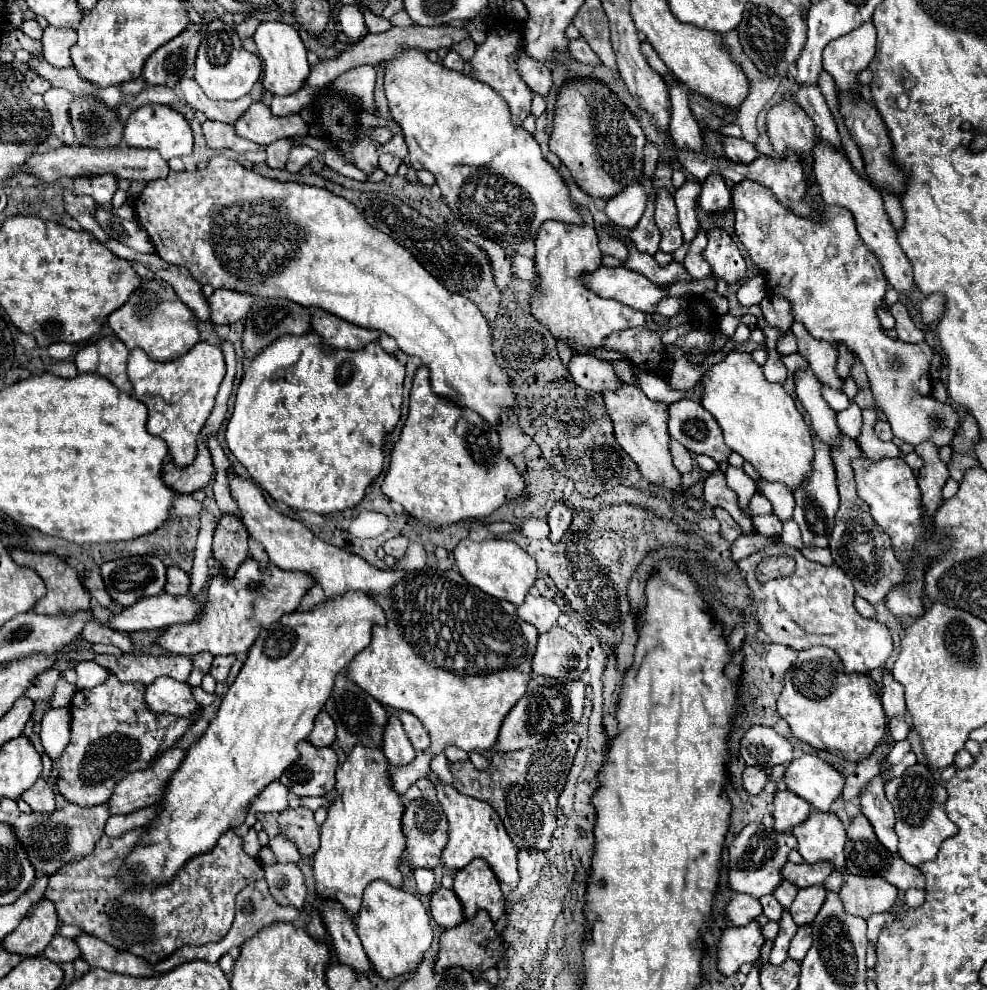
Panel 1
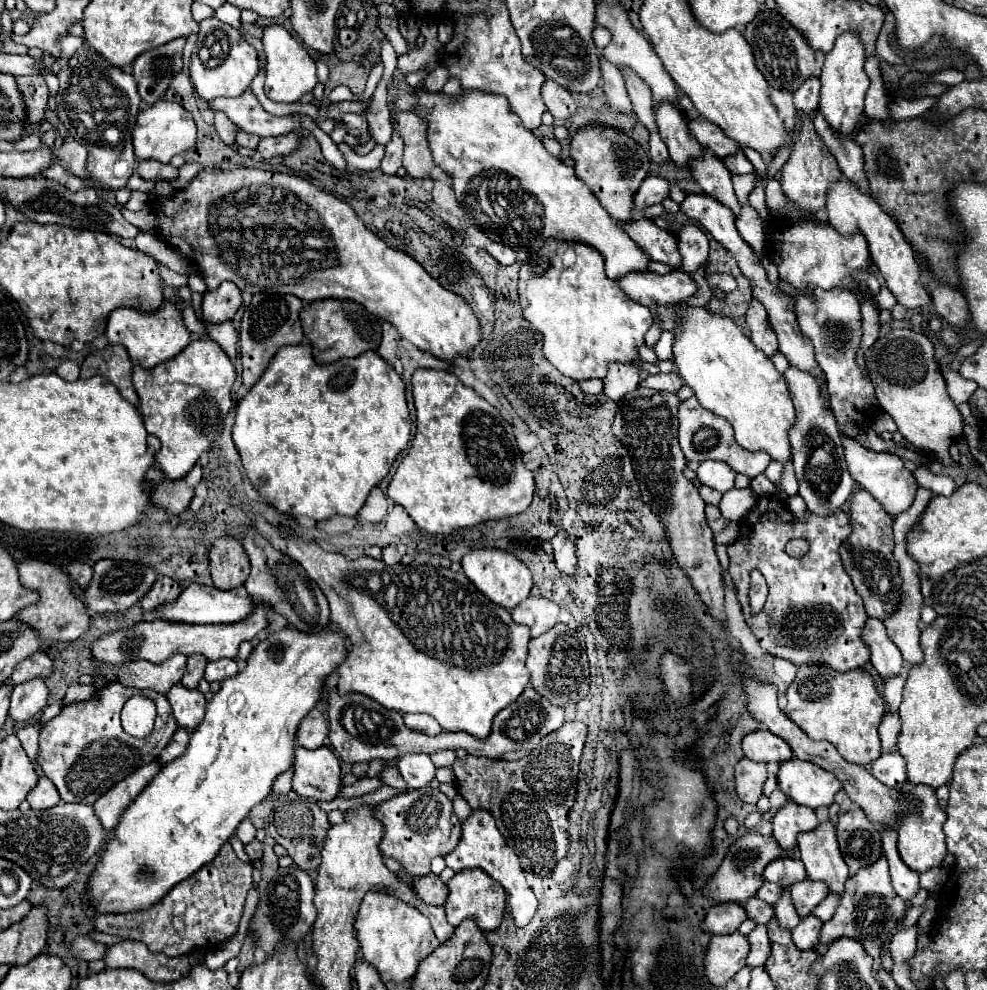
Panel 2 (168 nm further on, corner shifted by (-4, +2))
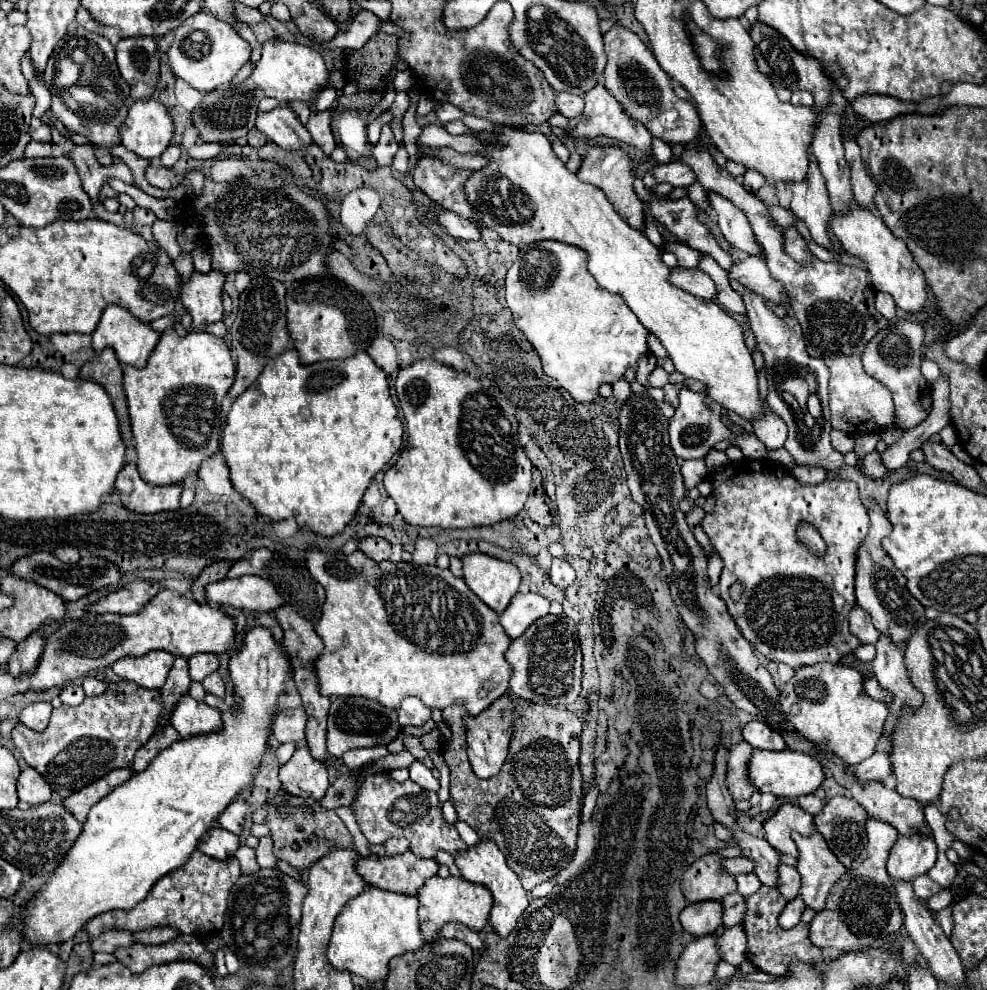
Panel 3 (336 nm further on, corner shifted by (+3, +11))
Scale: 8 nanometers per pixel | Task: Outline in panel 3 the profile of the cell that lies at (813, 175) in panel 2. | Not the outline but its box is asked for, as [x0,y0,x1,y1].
[786,154,832,248]

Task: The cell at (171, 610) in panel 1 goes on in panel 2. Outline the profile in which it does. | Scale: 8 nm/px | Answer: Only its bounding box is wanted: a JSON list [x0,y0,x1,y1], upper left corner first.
[157,583,255,623]

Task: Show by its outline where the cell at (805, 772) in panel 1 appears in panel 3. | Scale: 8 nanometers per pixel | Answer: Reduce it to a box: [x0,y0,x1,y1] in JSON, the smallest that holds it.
[750,750,824,798]

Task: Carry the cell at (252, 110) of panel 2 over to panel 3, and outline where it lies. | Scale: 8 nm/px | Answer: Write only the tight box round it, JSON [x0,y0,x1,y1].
[256,104,312,150]

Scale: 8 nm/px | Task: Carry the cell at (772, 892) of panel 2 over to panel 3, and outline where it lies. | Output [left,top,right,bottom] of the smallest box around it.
[736,874,762,896]

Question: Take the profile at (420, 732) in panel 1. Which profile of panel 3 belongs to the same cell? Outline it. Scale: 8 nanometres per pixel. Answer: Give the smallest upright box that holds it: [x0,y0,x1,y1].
[398,698,430,726]

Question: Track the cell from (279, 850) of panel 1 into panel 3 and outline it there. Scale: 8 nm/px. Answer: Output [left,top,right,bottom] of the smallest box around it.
[256,836,276,868]

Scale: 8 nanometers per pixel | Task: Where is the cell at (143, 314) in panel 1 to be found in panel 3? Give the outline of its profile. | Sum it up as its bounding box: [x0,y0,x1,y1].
[92,306,160,368]

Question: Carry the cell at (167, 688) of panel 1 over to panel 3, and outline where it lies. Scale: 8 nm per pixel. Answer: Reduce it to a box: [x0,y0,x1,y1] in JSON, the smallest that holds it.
[170,694,220,738]

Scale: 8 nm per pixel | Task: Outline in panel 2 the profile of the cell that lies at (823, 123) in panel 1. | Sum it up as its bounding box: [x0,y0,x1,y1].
[813,111,867,191]

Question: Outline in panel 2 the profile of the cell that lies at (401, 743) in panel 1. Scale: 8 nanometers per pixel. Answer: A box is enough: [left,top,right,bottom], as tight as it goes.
[397,753,435,789]

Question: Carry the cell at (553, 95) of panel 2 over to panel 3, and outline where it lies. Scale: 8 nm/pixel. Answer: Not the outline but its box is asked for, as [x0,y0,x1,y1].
[554,92,584,118]

